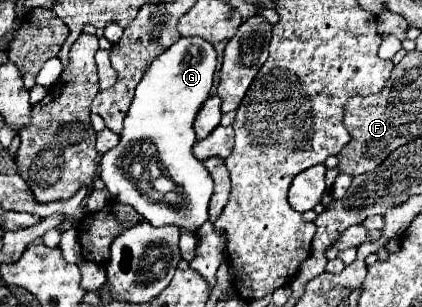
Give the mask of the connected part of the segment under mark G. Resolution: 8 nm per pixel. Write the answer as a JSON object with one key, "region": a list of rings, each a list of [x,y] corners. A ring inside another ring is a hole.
{"region":[[[182,37],[170,45],[152,61],[138,83],[134,101],[124,119],[120,143],[100,159],[98,177],[110,191],[112,199],[132,205],[152,225],[176,225],[180,231],[194,233],[208,221],[208,203],[214,181],[204,163],[194,157],[192,145],[196,141],[194,121],[210,95],[214,71],[216,51],[202,37]],[[156,169],[178,187],[180,205],[170,203],[170,197],[164,197],[152,187],[150,171]]]}

